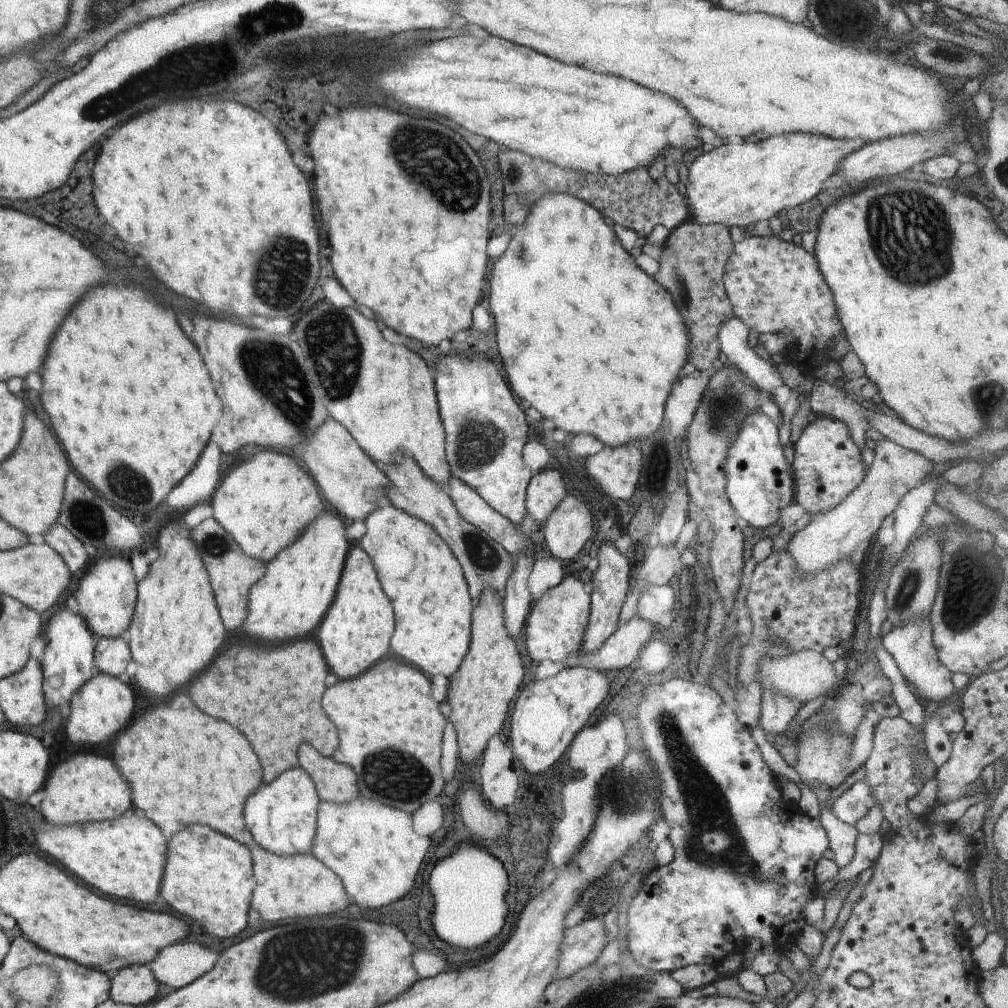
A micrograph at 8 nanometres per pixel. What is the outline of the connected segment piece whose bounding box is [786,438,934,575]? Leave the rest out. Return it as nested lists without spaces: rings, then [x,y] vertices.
[[[885,438],[876,442],[875,456],[864,480],[830,512],[812,516],[808,525],[792,536],[786,550],[795,560],[795,567],[803,575],[816,571],[850,557],[858,547],[874,538],[886,516],[893,514],[900,499],[932,472],[934,463],[920,453],[901,447]]]

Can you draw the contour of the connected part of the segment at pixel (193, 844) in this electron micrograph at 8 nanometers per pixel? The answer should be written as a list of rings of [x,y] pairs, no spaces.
[[[194,824],[168,839],[166,856],[159,894],[168,906],[200,922],[210,934],[218,938],[232,936],[235,940],[236,934],[246,928],[250,898],[256,886],[250,848],[204,824]]]

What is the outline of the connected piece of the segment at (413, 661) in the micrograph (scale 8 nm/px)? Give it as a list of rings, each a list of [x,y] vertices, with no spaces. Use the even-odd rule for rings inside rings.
[[[392,504],[375,508],[365,518],[364,524],[366,533],[357,543],[373,562],[376,576],[392,603],[395,616],[394,632],[390,639],[390,655],[430,674],[430,678],[435,674],[443,674],[449,679],[458,670],[468,652],[475,605],[461,564],[446,541],[443,541],[429,524]]]

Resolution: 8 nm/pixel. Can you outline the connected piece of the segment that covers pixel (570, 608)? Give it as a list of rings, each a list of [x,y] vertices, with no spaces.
[[[578,576],[564,577],[558,586],[549,588],[539,599],[533,601],[524,628],[530,658],[534,662],[541,660],[558,662],[581,650],[590,609],[591,594],[584,590],[584,583],[578,579]]]

